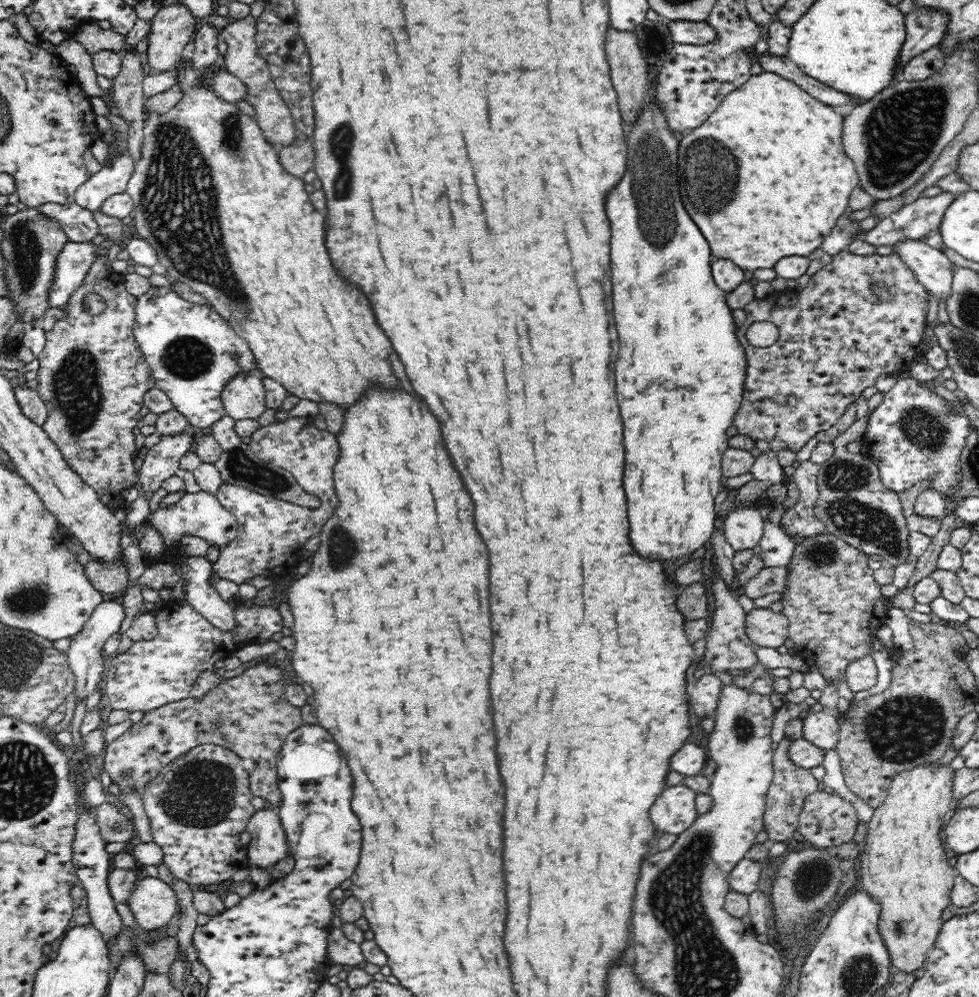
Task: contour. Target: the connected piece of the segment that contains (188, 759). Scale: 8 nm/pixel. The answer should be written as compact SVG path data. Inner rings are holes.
M199 744L164 766L160 774L151 778L141 791L143 807L150 819L153 841L162 849L163 863L176 878L197 889L198 886L221 884L232 879L232 875L238 870L247 867L247 847L239 838L247 830L248 821L256 810L250 803L253 795L248 771L242 767L240 755L236 751L220 745Z

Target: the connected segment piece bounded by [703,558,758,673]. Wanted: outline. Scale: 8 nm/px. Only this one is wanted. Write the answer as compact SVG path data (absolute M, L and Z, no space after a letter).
M716 558L712 560L715 566L716 582L712 586L714 591L714 600L716 608L712 614L712 622L710 622L710 629L705 634L706 638L706 652L704 652L703 659L708 664L712 673L726 672L728 670L746 670L750 672L752 668L758 663L756 659L757 647L749 639L745 631L745 616L746 612L738 603L738 597L732 593L730 587L726 587L726 583L722 581L719 576L719 571L716 565Z

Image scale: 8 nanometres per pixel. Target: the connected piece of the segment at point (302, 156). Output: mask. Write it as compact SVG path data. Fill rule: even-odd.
M312 138L306 140L294 139L289 145L278 147L278 159L282 167L292 176L303 179L309 170L314 169L315 152Z

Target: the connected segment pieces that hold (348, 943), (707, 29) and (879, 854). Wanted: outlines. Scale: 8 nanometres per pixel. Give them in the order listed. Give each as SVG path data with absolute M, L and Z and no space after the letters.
M331 927L327 936L327 957L333 964L348 965L353 968L364 962L360 944L350 940L341 928Z
M665 21L675 44L703 46L718 39L716 29L706 21Z
M926 763L910 770L896 774L892 779L886 801L875 809L873 817L868 822L867 835L860 849L860 874L862 874L863 890L880 901L880 920L878 929L884 945L888 949L892 968L904 973L925 964L928 951L940 932L941 914L948 908L950 893L955 879L952 865L948 863L949 851L940 841L940 827L944 816L950 812L950 802L953 800L954 769L950 765Z

